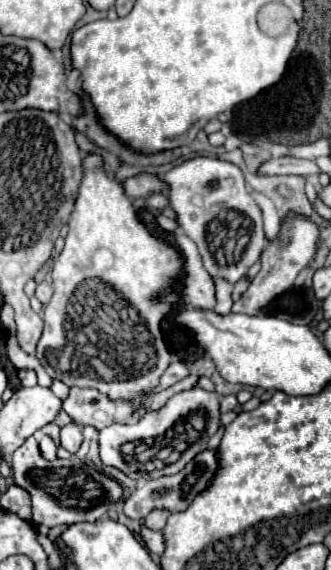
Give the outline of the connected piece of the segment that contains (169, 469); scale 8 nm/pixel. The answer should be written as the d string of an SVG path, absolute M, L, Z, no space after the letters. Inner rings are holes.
M192 387L188 391L176 393L172 399L168 399L168 403L162 409L146 411L138 423L132 423L132 425L114 423L114 425L104 427L100 431L100 457L102 457L104 465L112 465L132 479L158 479L158 477L172 475L172 473L178 473L180 469L184 469L184 465L188 461L192 461L200 451L204 451L206 441L218 431L218 427L220 427L218 393L204 391L200 387ZM198 409L206 411L206 429L196 443L192 443L186 451L180 453L172 445L172 437L164 437L164 433L170 427L174 427L182 417L188 417L190 411L198 411Z

